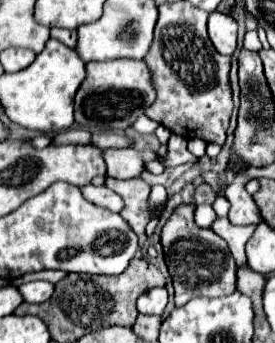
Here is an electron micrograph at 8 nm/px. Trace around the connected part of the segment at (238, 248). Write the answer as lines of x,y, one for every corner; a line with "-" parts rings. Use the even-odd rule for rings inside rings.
216,217
216,221
212,223
210,229
212,229
212,231
218,231
218,235
228,243
230,253
234,255
238,267
244,265
244,263
246,263
246,259
244,259
244,255
246,255
246,253
244,253
244,245
246,245
246,241
250,239
250,235
252,235
252,231
256,229
256,225
238,227
238,225
232,225
226,217

